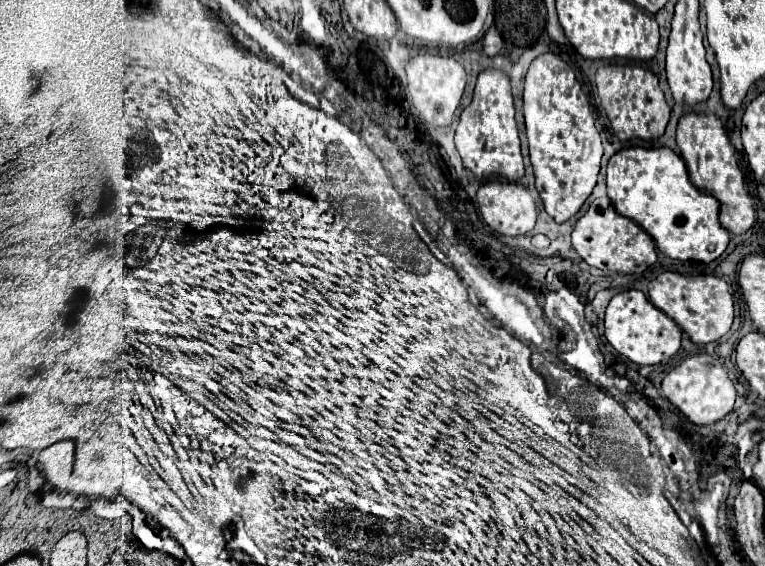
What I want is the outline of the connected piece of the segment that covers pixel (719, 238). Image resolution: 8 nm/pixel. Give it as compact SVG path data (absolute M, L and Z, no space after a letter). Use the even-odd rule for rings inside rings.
M671 148L617 152L607 164L607 194L615 210L637 222L669 258L709 264L727 250L731 234L719 224L719 200L691 184L683 158ZM711 244L715 252L709 252Z

